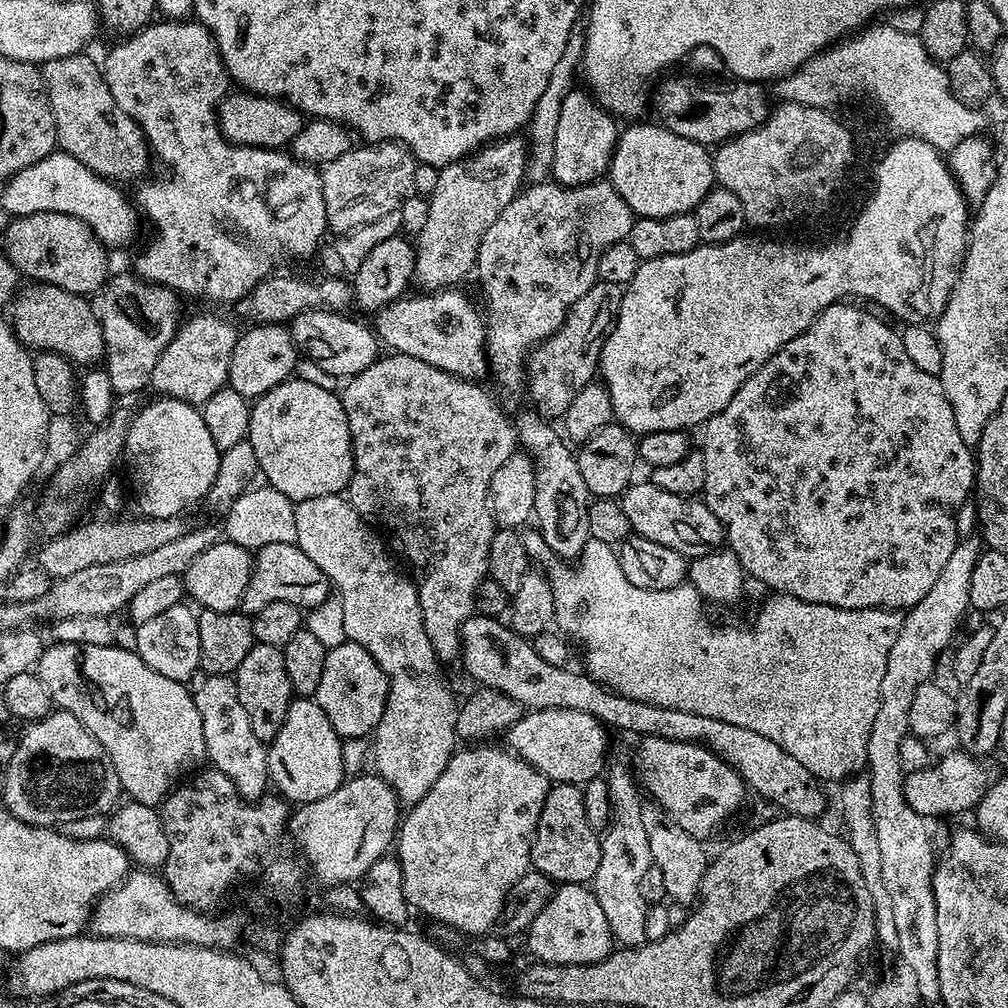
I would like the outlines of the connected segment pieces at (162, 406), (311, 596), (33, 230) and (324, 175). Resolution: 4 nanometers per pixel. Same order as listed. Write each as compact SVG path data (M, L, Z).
M156 398L153 404L148 404L137 416L131 417L124 456L132 467L132 476L137 480L136 492L140 495L139 511L145 516L154 518L170 518L181 515L191 504L199 505L204 495L214 482L214 474L218 474L221 450L214 446L214 438L210 438L210 429L206 427L204 413L195 404L187 404L171 398Z
M270 542L261 544L254 556L252 577L246 586L243 611L255 614L269 602L294 602L301 610L317 608L330 595L330 581L318 566L314 566L311 558L306 558L297 544L286 542Z
M39 212L29 216L17 216L9 219L8 225L2 229L4 236L3 255L16 267L21 277L29 276L29 281L37 284L53 284L67 292L73 292L79 296L88 296L92 292L99 293L109 279L108 256L109 249L93 234L90 226L70 214L58 214L57 212Z
M397 140L361 143L346 154L334 158L334 162L323 165L320 181L322 182L322 202L326 202L329 229L333 233L336 231L336 234L352 232L358 226L366 226L366 222L374 222L374 218L382 218L382 214L396 212L405 196L413 191L417 167L418 162L412 156L412 152Z

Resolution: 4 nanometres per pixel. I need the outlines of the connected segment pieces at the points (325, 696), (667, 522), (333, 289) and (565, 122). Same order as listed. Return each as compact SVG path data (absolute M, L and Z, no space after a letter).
M345 642L342 646L328 649L326 666L322 666L322 682L318 682L314 699L322 710L326 710L330 726L334 726L341 738L371 737L378 722L382 722L387 697L388 676L361 644Z
M633 482L624 491L624 495L619 497L619 502L622 510L626 510L626 518L635 535L650 538L650 542L658 542L658 546L670 546L670 550L682 557L705 556L717 551L725 543L722 522L714 518L703 499L666 494L666 490L650 482Z
M273 274L259 280L242 301L244 316L252 324L284 324L298 314L311 308L321 308L327 312L344 312L354 304L352 285L347 279L324 276L321 280L303 280L300 276L279 276Z
M576 86L571 92L567 92L562 102L562 115L558 117L558 130L554 133L551 179L568 188L601 179L612 165L612 152L616 149L618 139L616 124L617 117L597 104L591 91Z

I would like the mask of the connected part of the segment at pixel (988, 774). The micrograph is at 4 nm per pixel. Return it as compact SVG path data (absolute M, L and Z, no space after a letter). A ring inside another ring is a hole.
M963 750L948 752L940 761L929 763L921 772L909 772L904 777L906 802L925 818L956 816L959 812L971 813L992 784L994 773L987 759L973 756Z

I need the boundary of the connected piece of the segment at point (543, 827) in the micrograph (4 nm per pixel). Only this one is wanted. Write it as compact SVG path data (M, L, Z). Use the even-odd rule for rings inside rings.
M553 783L544 799L532 839L532 868L546 874L553 882L587 885L598 870L599 857L600 836L597 829L586 822L581 785Z

